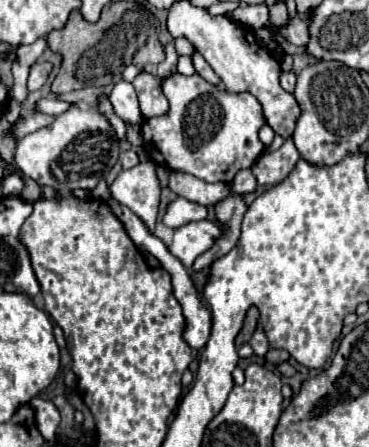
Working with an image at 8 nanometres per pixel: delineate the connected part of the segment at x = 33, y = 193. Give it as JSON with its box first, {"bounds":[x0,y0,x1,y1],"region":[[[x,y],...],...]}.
{"bounds":[21,178,41,204],"region":[[[27,178],[27,180],[25,180],[25,190],[21,192],[21,198],[25,198],[25,202],[33,204],[33,202],[39,200],[39,196],[41,196],[41,192],[39,192],[39,184],[33,182],[31,178]]]}

